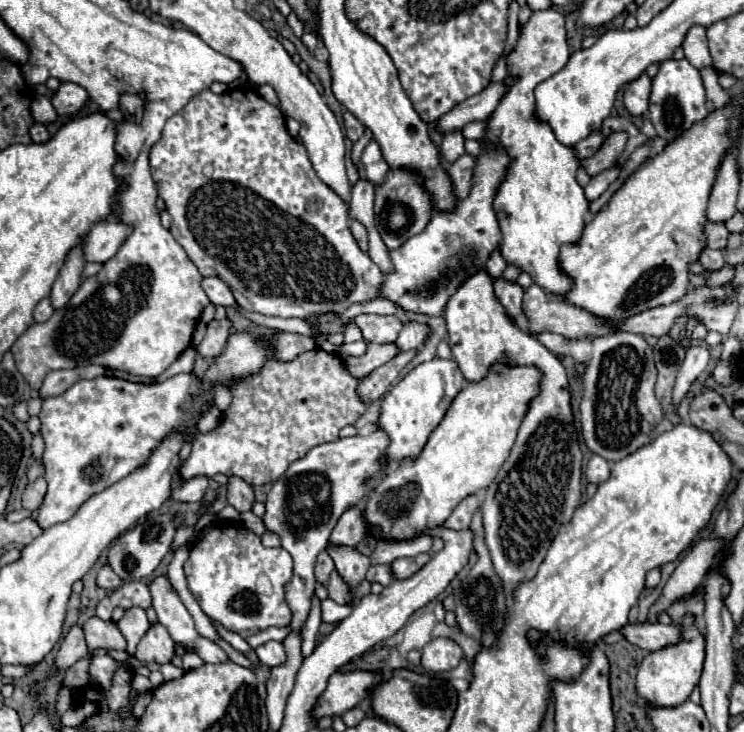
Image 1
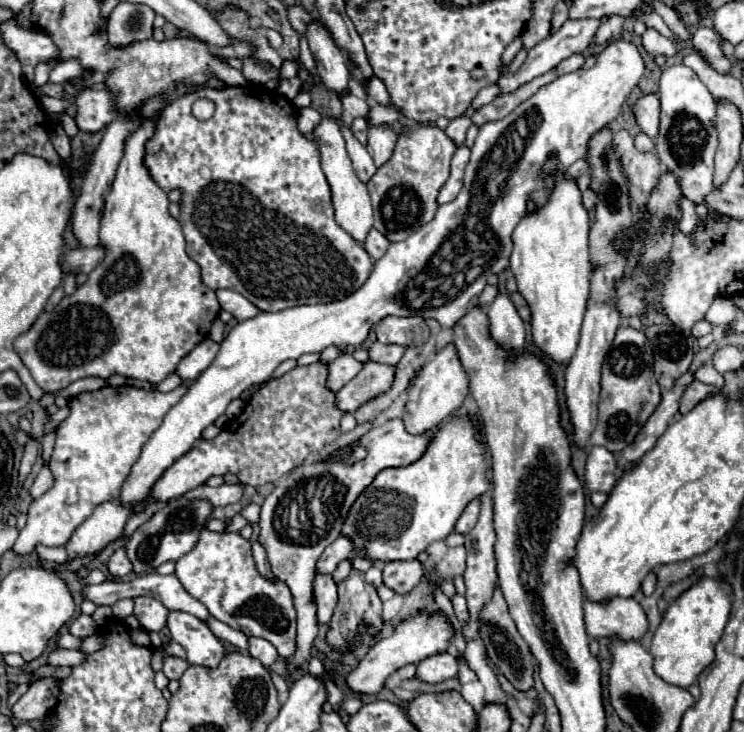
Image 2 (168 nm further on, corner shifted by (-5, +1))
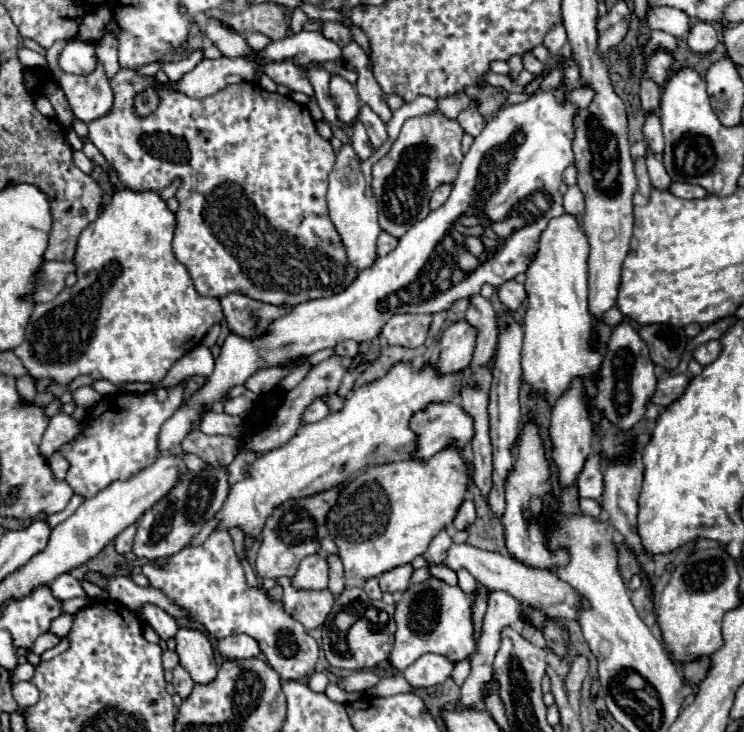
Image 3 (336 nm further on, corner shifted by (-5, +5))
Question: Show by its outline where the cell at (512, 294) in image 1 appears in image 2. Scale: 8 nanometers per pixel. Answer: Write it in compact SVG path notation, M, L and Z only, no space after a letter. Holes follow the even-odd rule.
M499 294L489 306L487 316L491 322L491 336L505 348L521 350L525 344L525 322L511 304L509 294Z

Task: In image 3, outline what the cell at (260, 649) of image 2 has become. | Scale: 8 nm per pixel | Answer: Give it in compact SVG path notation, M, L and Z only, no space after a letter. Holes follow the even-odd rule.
M233 634L223 640L217 640L215 650L225 660L245 660L245 658L255 658L261 654L259 644L247 634Z

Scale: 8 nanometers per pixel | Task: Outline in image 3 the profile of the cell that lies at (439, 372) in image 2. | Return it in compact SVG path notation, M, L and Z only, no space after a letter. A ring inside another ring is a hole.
M467 320L449 324L441 336L441 354L435 362L435 368L441 374L465 370L473 358L475 338L477 338L477 328L473 328Z

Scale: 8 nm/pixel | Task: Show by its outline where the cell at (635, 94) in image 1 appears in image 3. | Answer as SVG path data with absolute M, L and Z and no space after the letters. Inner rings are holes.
M655 114L645 116L643 134L645 134L645 140L647 140L649 148L651 148L657 156L661 156L661 154L663 154L663 148L665 148L665 140L663 140L663 132L661 132L659 118L657 118Z

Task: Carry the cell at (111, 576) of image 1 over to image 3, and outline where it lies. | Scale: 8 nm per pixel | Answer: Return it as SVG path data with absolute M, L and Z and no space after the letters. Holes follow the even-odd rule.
M131 524L129 528L125 528L125 530L117 536L117 540L115 540L115 550L117 550L119 554L131 552L133 538L135 538L135 528L137 528L137 524Z

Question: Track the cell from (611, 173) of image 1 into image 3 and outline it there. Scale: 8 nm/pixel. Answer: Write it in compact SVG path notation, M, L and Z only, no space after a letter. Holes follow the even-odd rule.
M571 186L565 194L565 212L567 214L573 214L573 216L579 216L585 208L585 202L583 202L583 194L577 186Z

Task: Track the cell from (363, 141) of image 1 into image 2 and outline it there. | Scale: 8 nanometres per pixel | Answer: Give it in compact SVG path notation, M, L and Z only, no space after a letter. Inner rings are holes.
M369 100L369 124L397 124L399 122L399 110L395 106L381 106L377 102Z

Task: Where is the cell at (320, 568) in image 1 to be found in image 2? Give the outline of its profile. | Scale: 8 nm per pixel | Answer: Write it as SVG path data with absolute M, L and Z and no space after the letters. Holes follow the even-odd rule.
M317 574L313 594L315 594L315 602L317 602L319 624L329 624L335 604L337 604L337 584L335 584L333 576Z

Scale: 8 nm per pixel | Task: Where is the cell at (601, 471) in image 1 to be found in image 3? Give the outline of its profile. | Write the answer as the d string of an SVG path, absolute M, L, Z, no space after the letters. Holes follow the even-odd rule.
M595 452L587 458L579 478L577 478L577 488L581 498L593 498L599 500L603 494L603 470L601 470L601 454Z

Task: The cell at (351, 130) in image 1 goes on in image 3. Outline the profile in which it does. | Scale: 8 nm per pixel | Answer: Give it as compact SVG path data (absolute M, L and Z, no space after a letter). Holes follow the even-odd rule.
M359 120L353 124L353 142L351 142L351 146L353 146L353 150L357 152L357 156L361 160L367 160L373 154L373 146L371 146L371 142L367 138L365 126Z

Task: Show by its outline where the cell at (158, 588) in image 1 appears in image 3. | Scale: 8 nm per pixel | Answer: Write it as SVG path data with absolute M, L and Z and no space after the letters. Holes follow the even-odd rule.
M179 628L177 636L177 654L179 664L189 672L195 684L209 684L217 676L217 662L215 662L215 650L209 642L209 638L191 628Z

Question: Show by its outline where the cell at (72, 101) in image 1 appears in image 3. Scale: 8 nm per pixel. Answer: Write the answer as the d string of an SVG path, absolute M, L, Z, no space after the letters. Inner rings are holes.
M121 68L119 74L115 78L111 78L111 88L115 92L113 112L109 112L107 116L89 124L89 138L103 152L103 156L107 158L111 168L115 168L115 172L119 176L119 184L123 188L129 188L135 192L147 192L147 190L161 192L163 188L167 188L175 180L179 180L179 188L175 194L179 208L175 212L177 228L175 228L175 236L173 236L173 254L187 268L195 290L201 296L211 296L211 298L223 298L223 296L235 292L235 294L243 294L243 296L249 296L253 300L275 304L275 306L295 306L295 304L301 304L301 302L307 302L313 298L325 298L325 296L333 296L333 294L343 292L355 280L357 270L349 264L349 260L345 256L343 242L341 242L335 226L331 224L327 200L325 200L327 176L335 164L335 152L333 152L331 144L317 134L315 120L313 120L309 108L297 104L289 96L281 96L277 92L273 92L273 94L265 92L257 82L239 82L239 84L229 84L227 88L215 92L213 96L199 98L199 100L189 98L187 94L183 94L179 90L159 86L159 98L161 98L159 108L145 118L135 116L135 106L133 106L135 94L139 94L143 88L153 88L155 84L157 84L155 76L143 76L137 70Z

